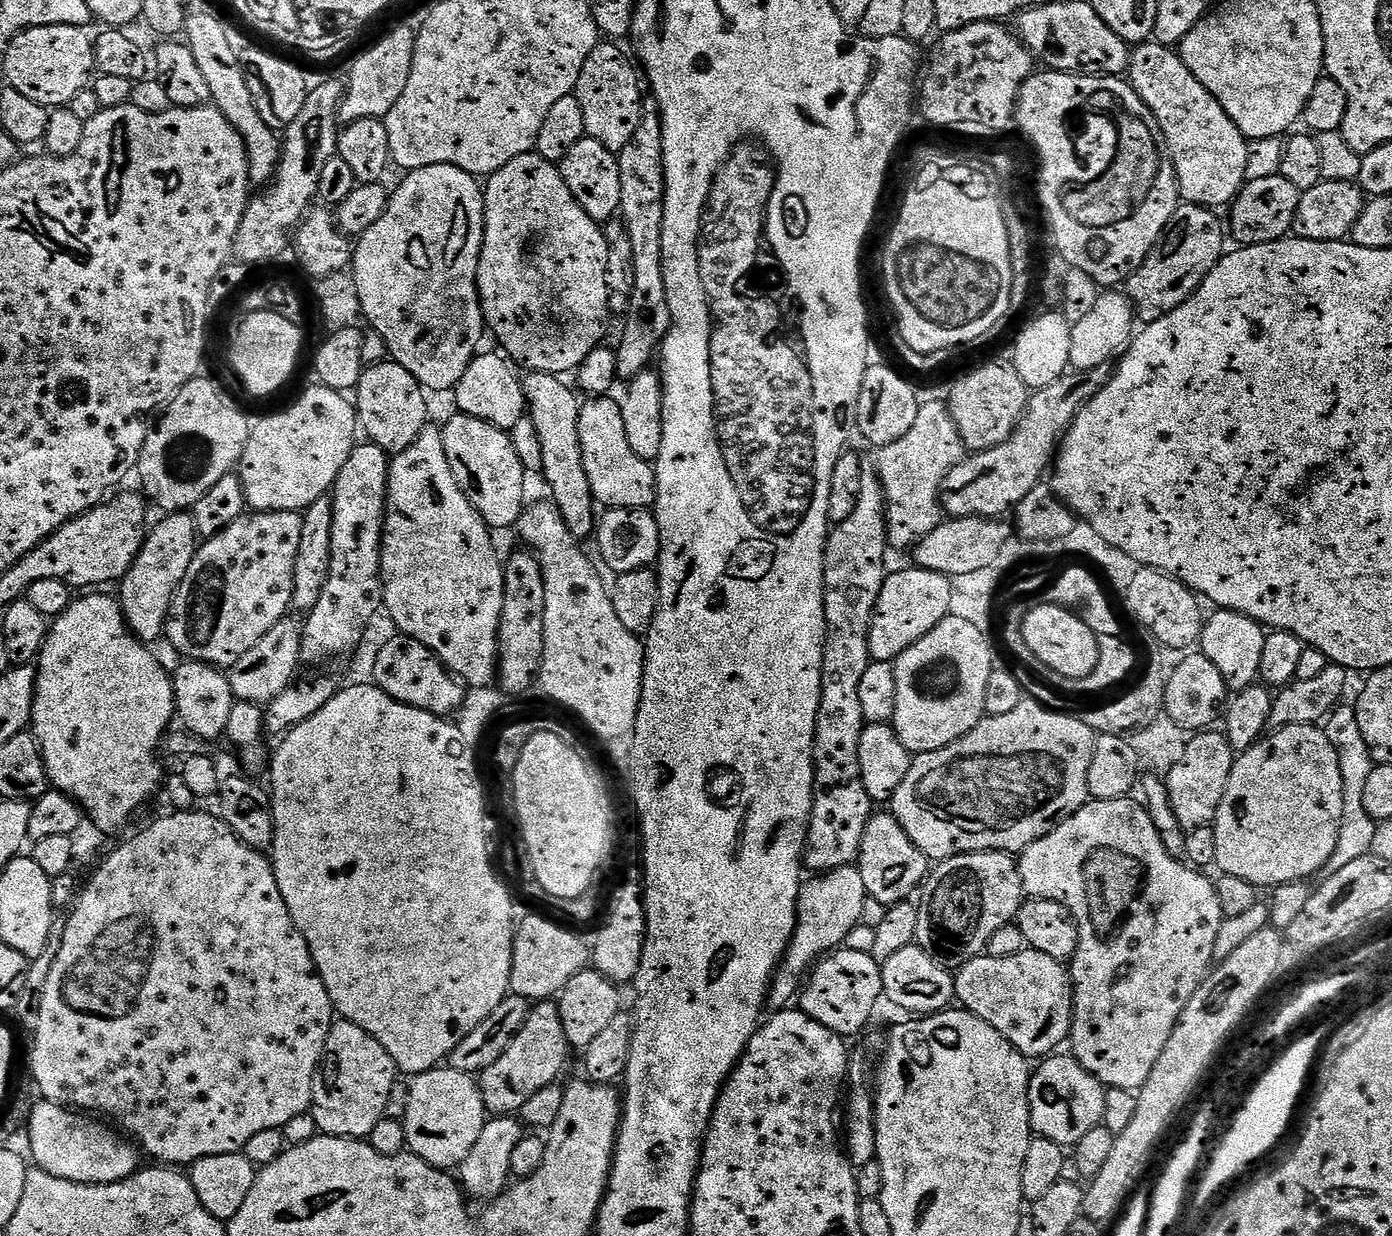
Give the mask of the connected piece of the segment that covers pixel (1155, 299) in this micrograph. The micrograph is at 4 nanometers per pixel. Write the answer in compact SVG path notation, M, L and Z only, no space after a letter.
M1181 203L1176 213L1170 218L1168 229L1165 230L1156 249L1144 260L1144 265L1126 281L1126 295L1132 302L1132 307L1139 319L1151 322L1170 314L1170 310L1178 310L1182 302L1186 302L1202 286L1202 282L1214 270L1214 266L1225 255L1224 236L1226 240L1226 228L1220 225L1220 220L1215 211L1210 208L1199 208L1196 204Z

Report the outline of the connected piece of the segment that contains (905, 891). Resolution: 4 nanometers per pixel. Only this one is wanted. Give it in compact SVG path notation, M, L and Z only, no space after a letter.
M880 810L875 813L864 835L858 867L869 897L885 906L891 906L905 903L915 894L916 887L929 879L930 861L926 854L922 854L922 850L918 850L918 846L914 846L914 842L910 842L906 830L902 830L891 811Z

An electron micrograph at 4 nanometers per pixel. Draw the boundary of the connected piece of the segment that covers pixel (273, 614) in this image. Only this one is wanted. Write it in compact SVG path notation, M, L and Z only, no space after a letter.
M245 511L243 516L230 522L226 530L217 536L209 536L197 547L194 554L194 562L190 562L190 570L186 578L180 583L180 588L172 601L172 609L168 612L168 622L164 625L164 636L172 643L172 648L176 652L181 652L181 657L188 660L197 660L200 664L210 664L213 668L221 670L231 670L236 667L236 663L248 650L254 650L278 622L289 615L292 608L292 587L294 586L294 558L298 558L298 541L302 535L302 515L298 512L253 512Z

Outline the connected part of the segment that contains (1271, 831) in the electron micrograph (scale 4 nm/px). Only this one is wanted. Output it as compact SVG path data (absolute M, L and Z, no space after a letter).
M1317 725L1286 726L1259 739L1252 748L1235 757L1230 782L1216 815L1217 869L1226 876L1242 878L1257 890L1275 890L1282 884L1307 881L1315 872L1323 873L1338 845L1342 826L1343 784L1338 754L1324 730Z

